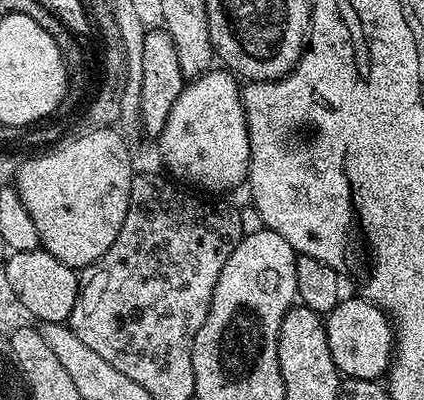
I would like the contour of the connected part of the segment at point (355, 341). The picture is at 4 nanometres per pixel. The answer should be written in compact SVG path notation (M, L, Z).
M360 296L352 297L342 297L339 305L324 319L327 348L331 348L331 360L335 360L338 371L345 378L377 380L388 371L393 360L395 330L380 306Z

